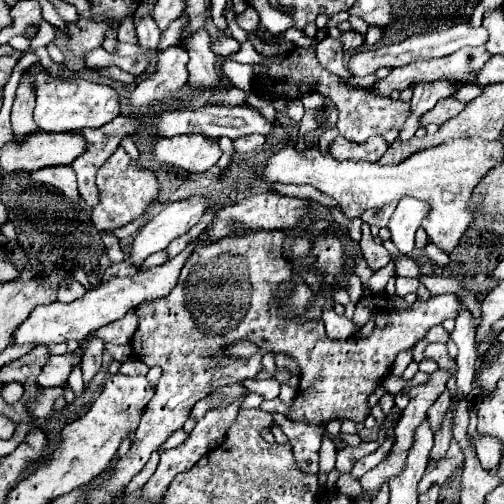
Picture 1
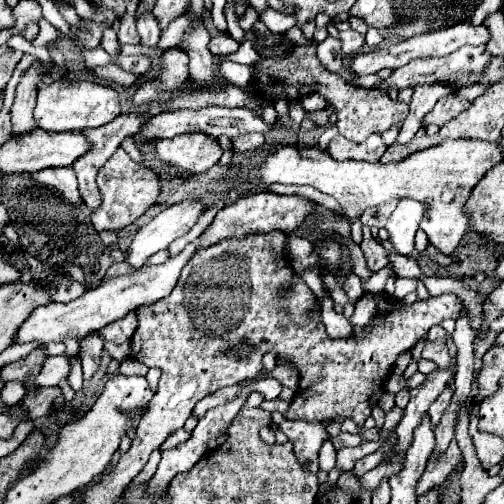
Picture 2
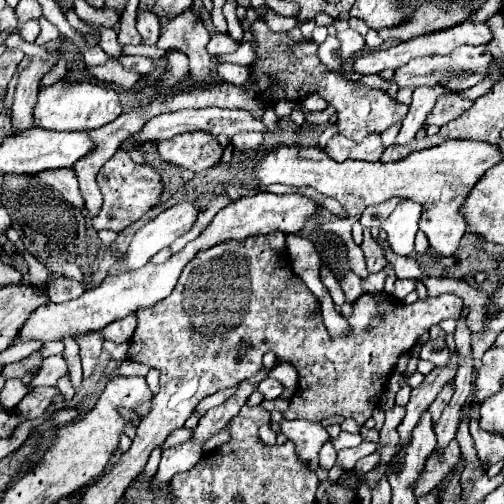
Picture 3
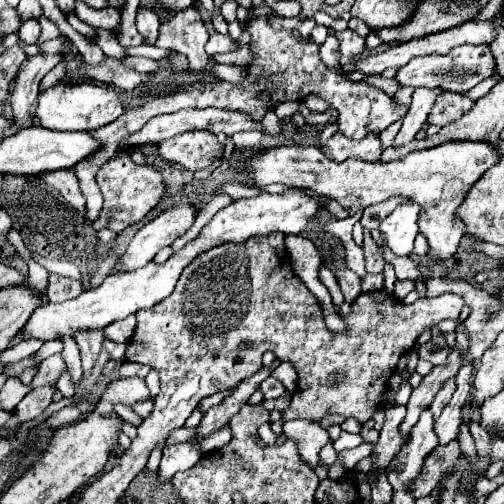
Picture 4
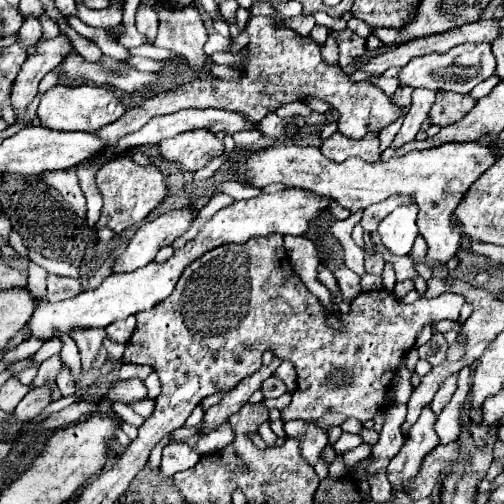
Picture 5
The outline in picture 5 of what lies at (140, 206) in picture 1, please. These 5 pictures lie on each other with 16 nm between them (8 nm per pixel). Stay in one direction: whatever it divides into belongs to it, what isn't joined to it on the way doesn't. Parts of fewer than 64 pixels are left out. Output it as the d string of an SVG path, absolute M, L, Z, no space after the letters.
M118 154L112 160L108 160L98 170L96 182L98 182L98 188L104 196L102 214L100 214L100 220L96 222L96 228L108 226L114 232L122 232L122 230L142 222L168 194L166 182L156 166L138 166L126 154Z

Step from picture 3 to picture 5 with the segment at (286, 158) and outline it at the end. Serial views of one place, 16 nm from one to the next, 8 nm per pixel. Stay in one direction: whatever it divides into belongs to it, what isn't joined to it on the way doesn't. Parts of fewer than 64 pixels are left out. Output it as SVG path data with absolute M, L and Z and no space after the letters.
M448 142L438 148L410 152L402 158L388 162L364 162L360 158L348 158L344 162L328 160L320 148L314 146L272 146L250 150L250 154L238 154L238 174L252 178L256 188L264 188L272 182L280 182L292 188L312 190L320 196L336 200L340 206L350 210L350 214L378 204L394 194L412 196L420 204L420 234L428 242L426 262L436 266L450 260L460 244L460 222L452 222L458 204L464 200L468 188L498 160L498 152L492 146L480 142Z

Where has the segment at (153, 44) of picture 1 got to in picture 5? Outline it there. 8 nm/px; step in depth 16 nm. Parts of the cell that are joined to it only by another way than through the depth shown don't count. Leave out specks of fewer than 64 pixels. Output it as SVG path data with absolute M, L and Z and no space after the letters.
M140 4L138 6L136 28L138 28L140 34L144 34L148 38L150 44L156 40L156 34L158 34L158 16L156 16L152 6L148 6L148 4Z

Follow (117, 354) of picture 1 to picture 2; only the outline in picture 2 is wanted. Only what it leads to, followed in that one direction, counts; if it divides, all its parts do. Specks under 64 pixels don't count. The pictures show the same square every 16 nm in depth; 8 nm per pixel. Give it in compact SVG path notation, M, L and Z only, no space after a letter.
M104 342L104 349L118 362L126 360L129 357L128 346L121 350L121 345L116 345L112 342Z

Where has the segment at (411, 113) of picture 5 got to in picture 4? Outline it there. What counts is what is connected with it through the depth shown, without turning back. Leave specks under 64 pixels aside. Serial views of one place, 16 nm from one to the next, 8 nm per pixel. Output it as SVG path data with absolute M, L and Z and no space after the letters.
M414 88L410 110L402 120L402 128L394 140L394 146L402 146L414 140L416 132L422 128L422 124L426 122L426 116L430 114L436 102L436 96L440 96L440 88Z

